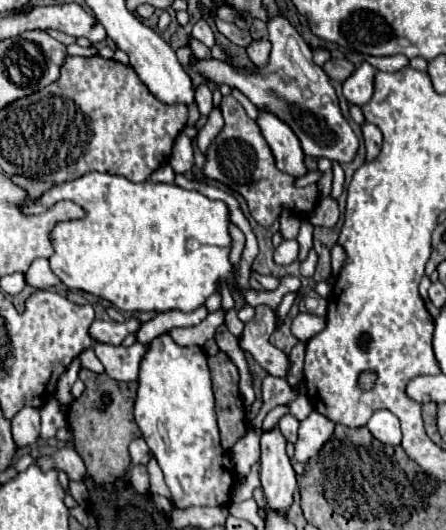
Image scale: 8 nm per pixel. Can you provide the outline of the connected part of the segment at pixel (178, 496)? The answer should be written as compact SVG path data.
M169 333L155 337L147 345L147 351L139 367L135 421L165 475L165 483L171 491L175 507L185 509L191 505L227 505L229 503L231 485L235 483L233 465L227 451L219 443L219 429L217 429L217 419L215 419L215 401L213 401L213 391L211 391L207 355L201 347L197 345L179 347L171 339Z

